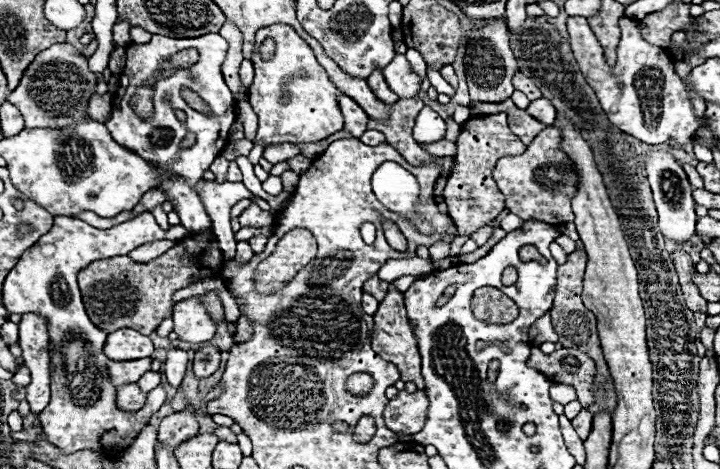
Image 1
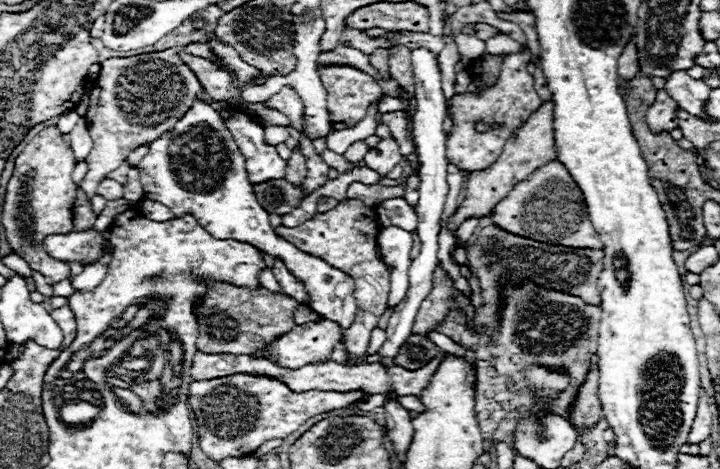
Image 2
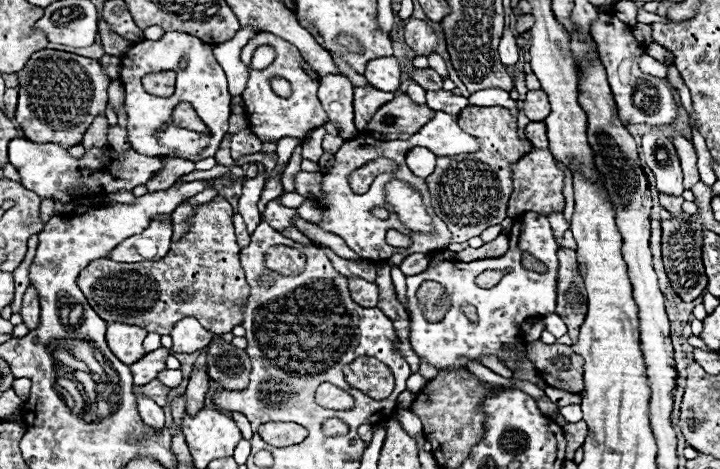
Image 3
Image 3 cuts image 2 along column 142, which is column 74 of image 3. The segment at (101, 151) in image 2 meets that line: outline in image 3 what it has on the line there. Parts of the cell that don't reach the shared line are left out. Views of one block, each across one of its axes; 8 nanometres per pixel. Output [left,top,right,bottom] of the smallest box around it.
[16,50,108,148]

